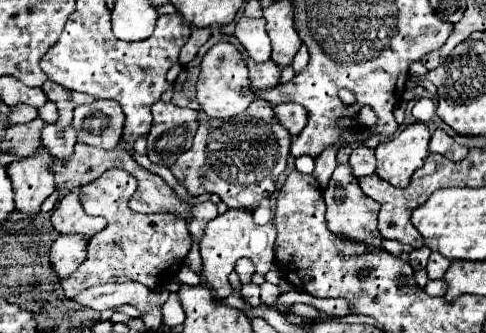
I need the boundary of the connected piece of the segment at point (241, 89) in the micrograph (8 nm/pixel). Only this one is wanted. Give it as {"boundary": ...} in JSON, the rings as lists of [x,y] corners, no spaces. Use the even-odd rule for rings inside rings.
{"boundary":[[[222,41],[222,43],[216,43],[204,55],[200,63],[200,77],[196,83],[196,91],[198,91],[196,95],[198,103],[202,105],[202,111],[208,117],[228,119],[242,113],[248,107],[248,103],[254,99],[254,93],[250,91],[250,83],[248,83],[246,61],[234,45]]]}

